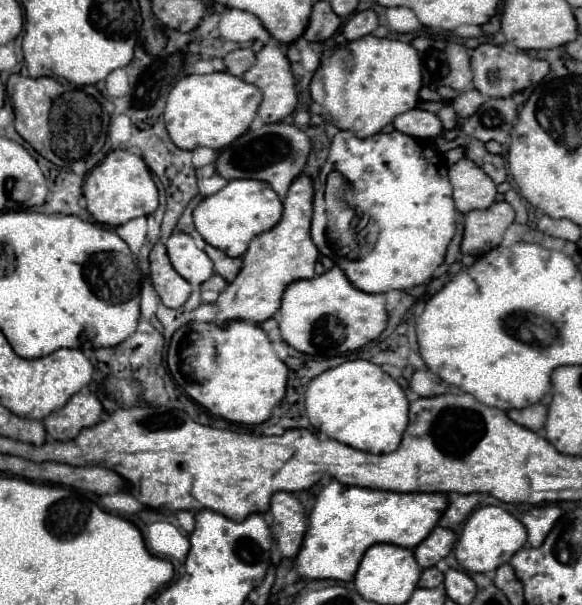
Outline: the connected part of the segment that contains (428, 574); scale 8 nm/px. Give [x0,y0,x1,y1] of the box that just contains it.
[419,568,443,588]

